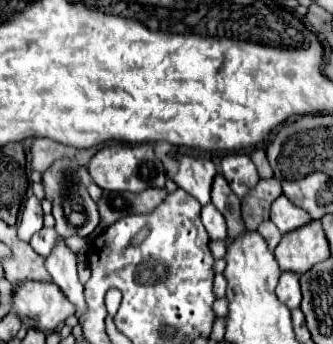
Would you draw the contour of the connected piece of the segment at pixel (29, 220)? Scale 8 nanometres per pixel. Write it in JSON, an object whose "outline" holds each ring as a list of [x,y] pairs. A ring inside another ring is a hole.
{"outline":[[[29,197],[27,203],[21,209],[19,223],[17,223],[17,235],[21,241],[29,243],[31,237],[43,227],[43,211],[41,201],[37,197]]]}

